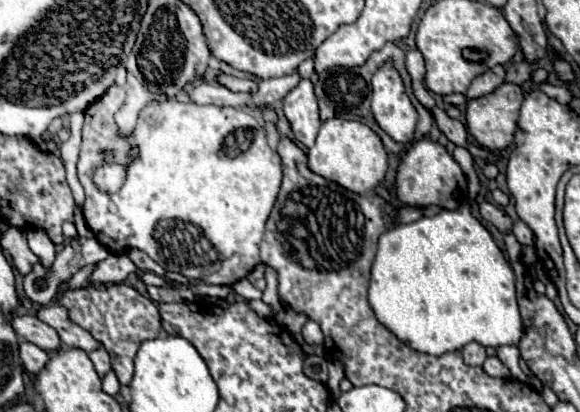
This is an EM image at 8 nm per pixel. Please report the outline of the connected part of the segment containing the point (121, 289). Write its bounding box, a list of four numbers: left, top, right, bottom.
[58,283,162,385]

